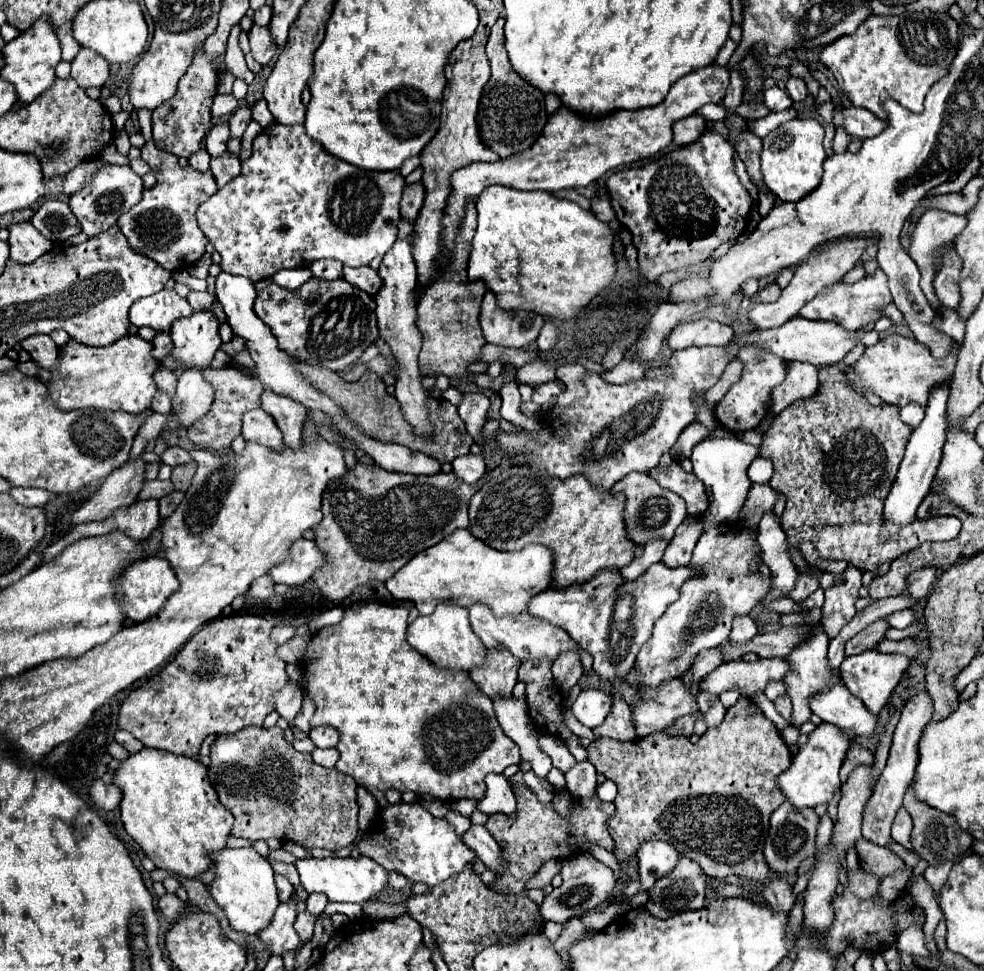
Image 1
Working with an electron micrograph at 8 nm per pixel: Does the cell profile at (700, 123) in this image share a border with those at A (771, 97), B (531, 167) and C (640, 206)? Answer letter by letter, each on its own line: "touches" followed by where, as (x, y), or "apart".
A: apart
B: touches (675, 123)
C: touches (696, 140)

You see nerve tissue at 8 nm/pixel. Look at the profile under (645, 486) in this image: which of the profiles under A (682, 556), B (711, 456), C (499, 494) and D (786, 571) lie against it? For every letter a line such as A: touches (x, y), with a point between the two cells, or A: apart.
A: touches (676, 530)
B: apart
C: touches (623, 518)
D: apart

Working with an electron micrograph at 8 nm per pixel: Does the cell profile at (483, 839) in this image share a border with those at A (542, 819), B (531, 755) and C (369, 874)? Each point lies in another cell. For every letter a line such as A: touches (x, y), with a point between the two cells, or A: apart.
A: touches (495, 840)
B: apart
C: apart

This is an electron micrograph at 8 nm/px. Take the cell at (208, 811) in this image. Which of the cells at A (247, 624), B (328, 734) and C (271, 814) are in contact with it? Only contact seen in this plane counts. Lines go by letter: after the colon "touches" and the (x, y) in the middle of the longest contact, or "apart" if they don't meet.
A: touches (170, 751)
B: apart
C: touches (220, 800)

